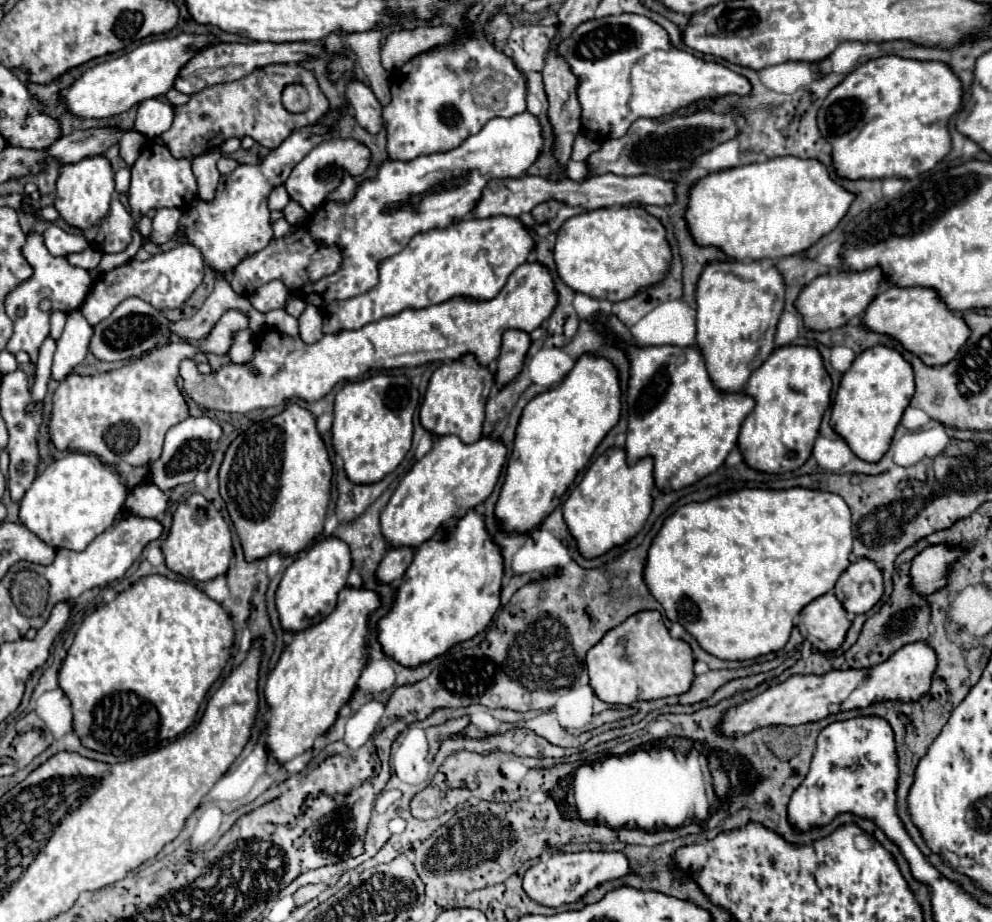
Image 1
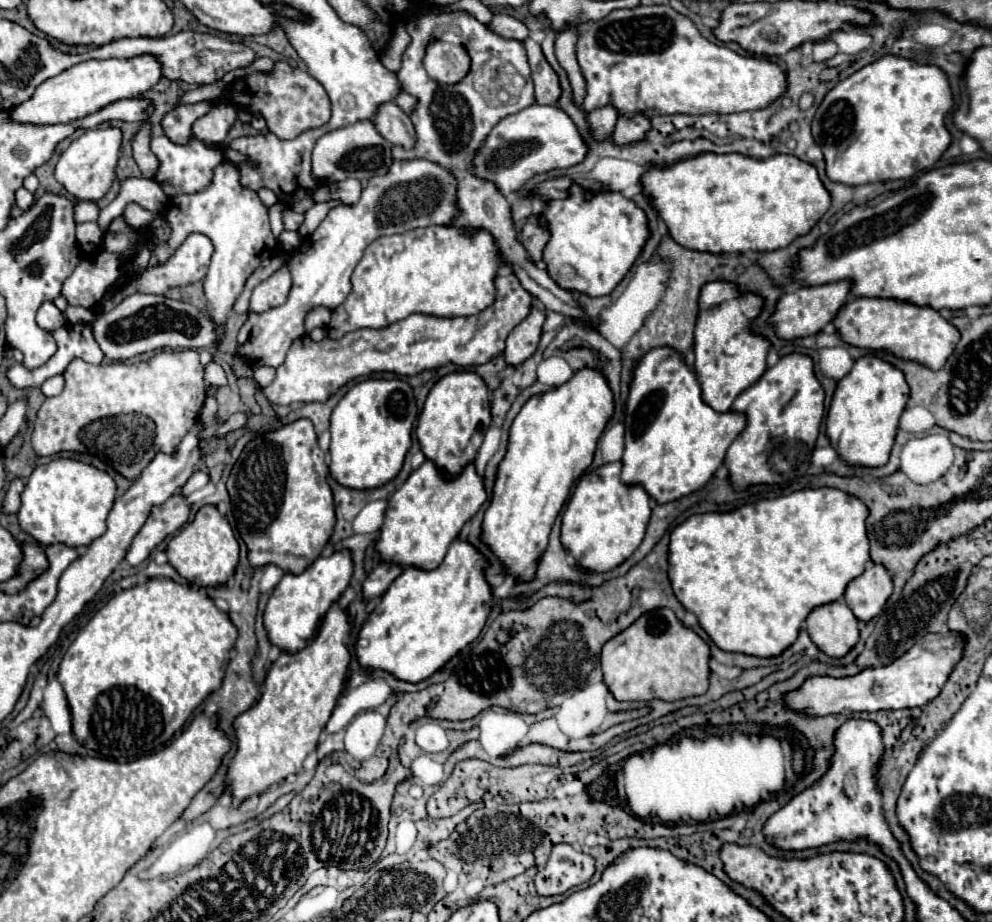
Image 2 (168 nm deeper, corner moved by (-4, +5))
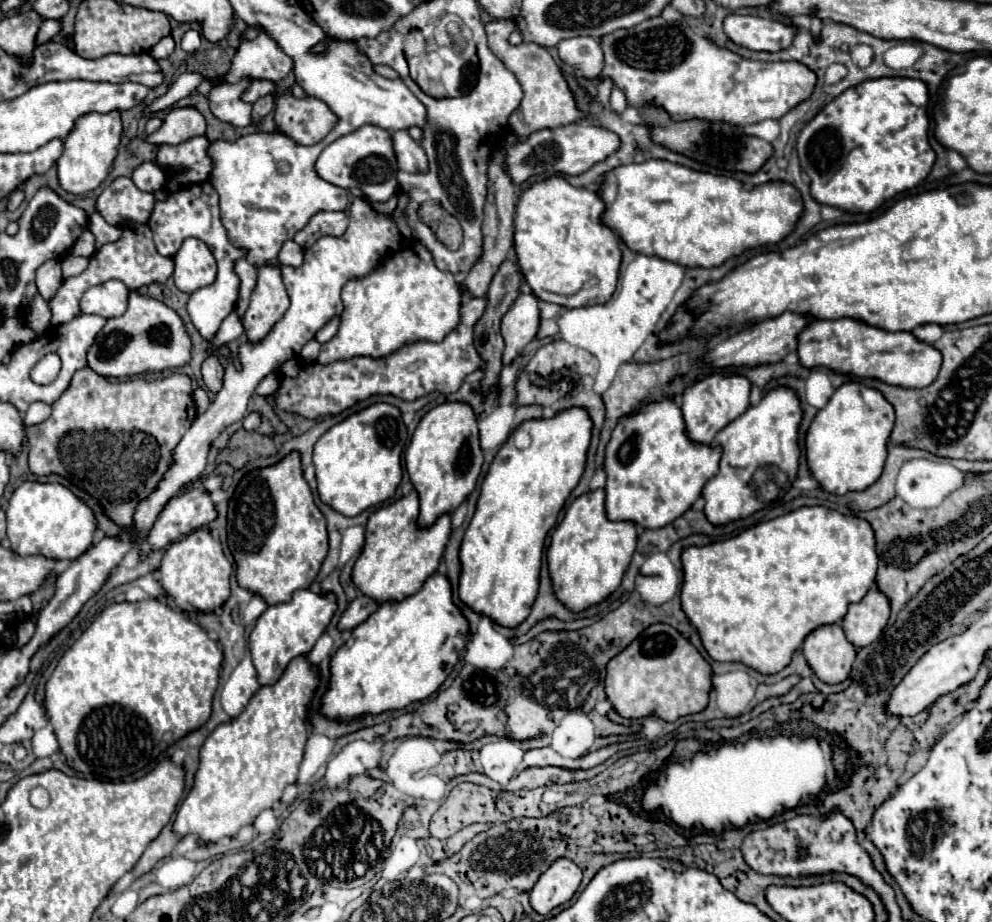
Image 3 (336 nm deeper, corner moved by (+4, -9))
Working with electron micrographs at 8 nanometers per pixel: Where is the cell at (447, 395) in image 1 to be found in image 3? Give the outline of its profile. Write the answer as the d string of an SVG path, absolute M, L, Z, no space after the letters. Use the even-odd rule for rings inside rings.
M445 402L429 410L417 424L405 452L409 478L419 492L419 524L429 526L441 514L453 514L455 508L469 496L477 484L483 464L479 448L479 430L473 408L467 402Z

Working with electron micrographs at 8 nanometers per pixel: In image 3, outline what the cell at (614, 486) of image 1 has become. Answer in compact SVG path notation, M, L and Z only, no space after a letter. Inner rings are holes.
M605 490L587 492L571 502L563 520L551 534L547 550L547 566L553 576L553 590L563 604L569 604L573 612L581 612L591 604L605 600L619 584L635 552L637 530L635 524L609 522L605 516Z

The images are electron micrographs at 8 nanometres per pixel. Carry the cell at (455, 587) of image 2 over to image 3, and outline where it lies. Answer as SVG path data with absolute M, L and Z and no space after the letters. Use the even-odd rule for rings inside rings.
M435 572L427 578L423 588L407 596L401 602L383 602L379 604L377 612L373 612L363 624L359 624L351 638L333 654L331 658L331 684L327 694L323 696L321 712L327 718L349 720L361 714L379 714L385 710L405 708L411 702L425 700L431 696L443 680L453 672L455 664L459 662L459 654L469 640L469 622L463 612L453 602L453 588L445 574Z

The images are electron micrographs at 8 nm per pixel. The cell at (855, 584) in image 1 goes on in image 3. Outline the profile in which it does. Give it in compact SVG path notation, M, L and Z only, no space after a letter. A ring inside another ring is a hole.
M875 586L863 596L861 602L849 604L849 610L841 622L847 640L853 646L869 646L875 642L875 622L887 622L889 608L887 596L881 594Z

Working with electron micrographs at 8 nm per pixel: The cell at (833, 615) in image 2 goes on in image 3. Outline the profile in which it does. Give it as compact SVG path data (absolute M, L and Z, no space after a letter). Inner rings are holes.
M827 624L807 634L803 640L803 654L823 682L839 684L851 672L855 646L845 638L839 624Z

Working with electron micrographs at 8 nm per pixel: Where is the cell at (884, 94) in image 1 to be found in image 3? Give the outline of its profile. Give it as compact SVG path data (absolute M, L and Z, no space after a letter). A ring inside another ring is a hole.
M913 78L865 80L833 98L799 134L797 152L801 168L811 178L811 196L819 204L837 206L847 212L873 212L885 200L915 188L933 168L935 152L929 146L927 130L927 84Z

